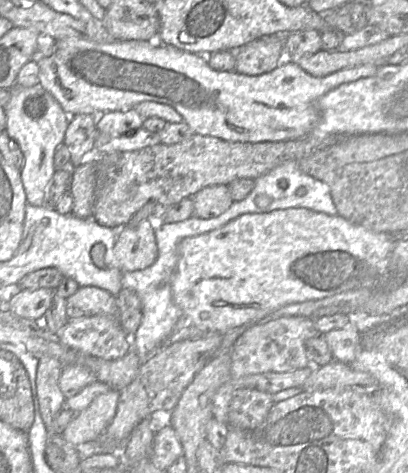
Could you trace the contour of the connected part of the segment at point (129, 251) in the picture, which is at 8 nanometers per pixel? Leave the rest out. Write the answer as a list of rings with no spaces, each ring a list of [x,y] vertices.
[[[143,219],[135,227],[126,227],[118,235],[114,255],[118,269],[132,272],[146,269],[158,257],[155,224],[158,220]]]

